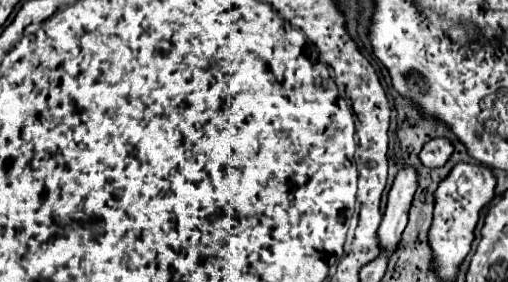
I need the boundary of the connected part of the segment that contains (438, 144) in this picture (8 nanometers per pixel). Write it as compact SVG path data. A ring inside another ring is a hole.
M436 137L436 139L430 139L424 149L420 151L420 159L426 167L440 167L448 161L448 157L452 155L454 151L454 145L450 139L446 137Z

